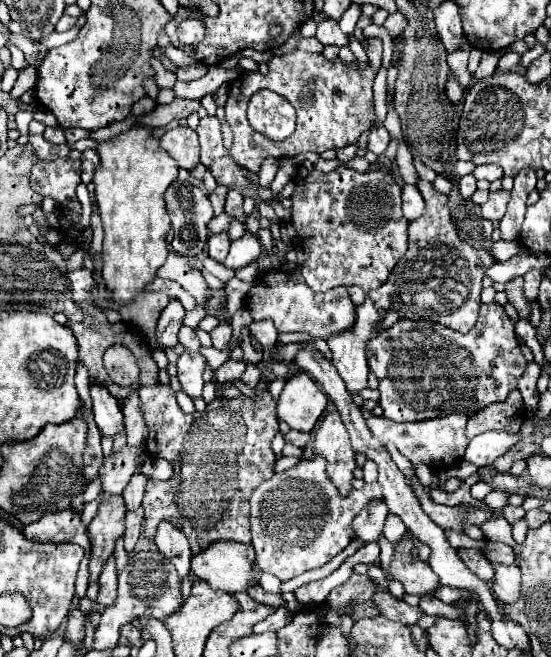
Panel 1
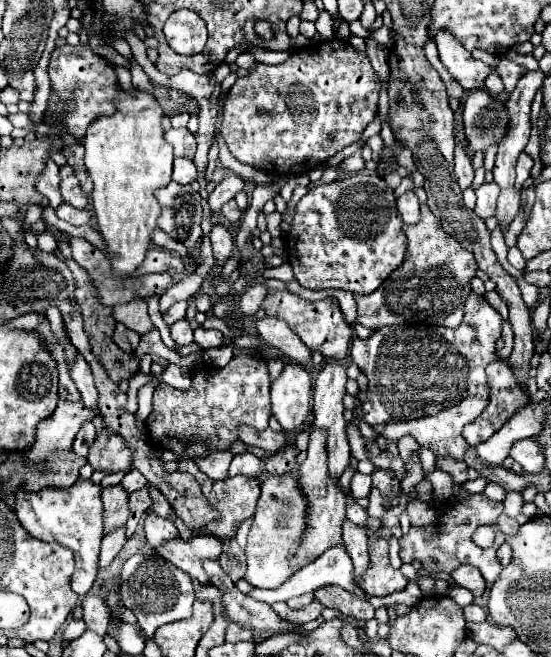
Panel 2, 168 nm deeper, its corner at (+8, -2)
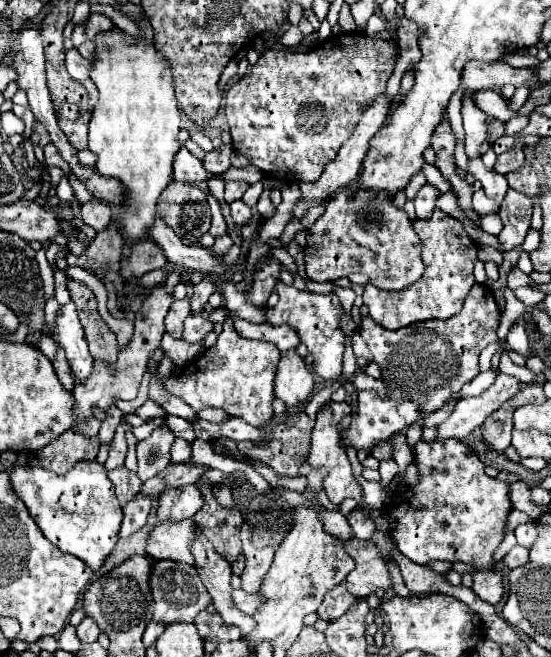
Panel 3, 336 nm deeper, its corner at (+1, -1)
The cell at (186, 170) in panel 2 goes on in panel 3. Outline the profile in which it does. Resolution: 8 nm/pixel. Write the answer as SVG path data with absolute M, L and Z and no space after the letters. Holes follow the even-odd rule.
M182 147L174 159L174 179L184 183L204 183L208 181L208 173L202 167L202 161L196 159L186 147Z

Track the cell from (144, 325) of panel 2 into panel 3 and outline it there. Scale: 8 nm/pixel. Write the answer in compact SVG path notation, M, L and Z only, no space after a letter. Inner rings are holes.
M190 315L184 321L184 329L182 329L182 341L186 343L202 343L202 339L206 337L206 333L214 327L212 321L204 319L204 315Z

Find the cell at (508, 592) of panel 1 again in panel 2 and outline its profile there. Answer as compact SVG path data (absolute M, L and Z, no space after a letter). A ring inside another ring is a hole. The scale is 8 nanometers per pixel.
M437 456L437 462L435 462L435 468L437 470L443 470L447 472L451 478L453 478L453 494L451 498L441 504L439 512L437 512L437 518L433 522L433 532L431 532L431 538L425 538L425 528L411 528L405 536L401 536L399 544L401 544L401 560L403 562L413 562L413 560L419 560L423 564L423 568L431 574L437 574L437 572L453 572L455 568L459 568L461 564L471 564L475 566L483 578L487 580L487 584L493 584L499 576L499 572L503 570L503 566L499 564L495 552L497 548L505 542L505 534L497 530L497 536L495 536L495 544L487 550L479 548L473 544L471 536L473 532L481 526L481 524L491 524L491 526L497 526L499 522L499 516L503 512L503 504L501 502L495 502L483 494L471 494L467 490L463 490L463 484L469 480L467 478L467 464L465 462L459 462L459 460L451 460L451 456Z

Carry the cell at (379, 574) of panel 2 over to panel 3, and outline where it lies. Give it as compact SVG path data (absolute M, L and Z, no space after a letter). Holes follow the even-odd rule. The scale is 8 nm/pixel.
M354 537L346 543L346 551L350 551L356 561L354 571L346 577L346 587L352 595L368 597L378 589L388 591L392 587L388 561L382 557L374 541L360 541Z

